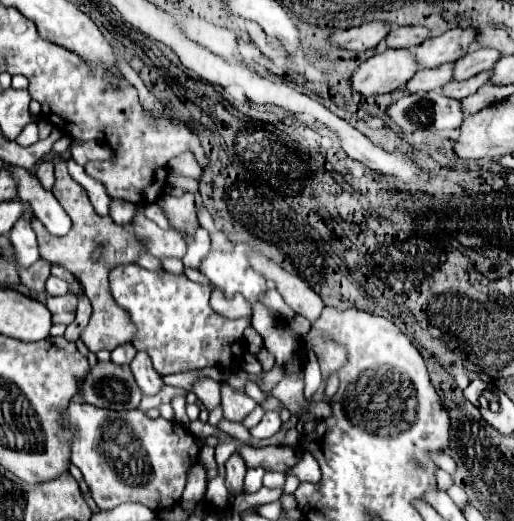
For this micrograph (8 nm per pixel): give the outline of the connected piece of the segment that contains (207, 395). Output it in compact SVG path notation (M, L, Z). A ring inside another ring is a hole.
M201 376L193 382L191 392L203 402L203 406L207 410L213 410L215 406L221 404L221 396L219 396L219 384L207 376Z

